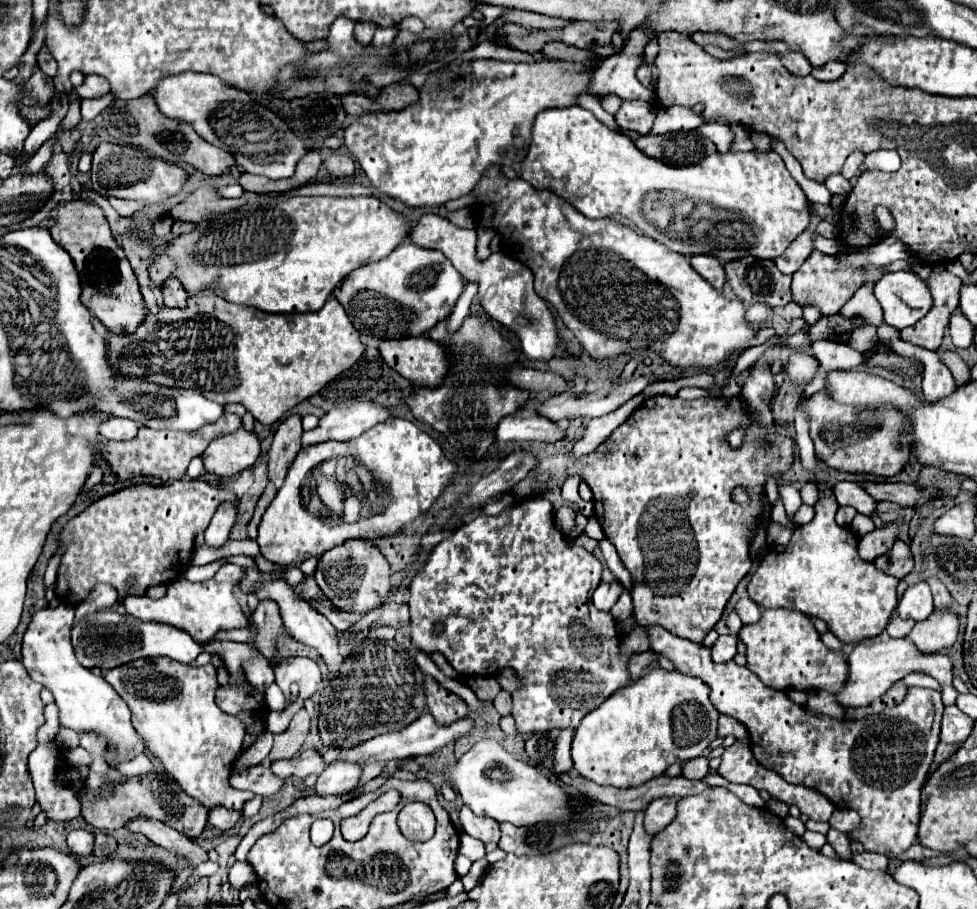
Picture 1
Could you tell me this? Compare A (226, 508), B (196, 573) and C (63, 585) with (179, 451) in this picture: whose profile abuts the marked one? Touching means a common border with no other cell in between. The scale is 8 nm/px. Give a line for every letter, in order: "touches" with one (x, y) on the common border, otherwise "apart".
A: apart
B: apart
C: touches (172, 481)

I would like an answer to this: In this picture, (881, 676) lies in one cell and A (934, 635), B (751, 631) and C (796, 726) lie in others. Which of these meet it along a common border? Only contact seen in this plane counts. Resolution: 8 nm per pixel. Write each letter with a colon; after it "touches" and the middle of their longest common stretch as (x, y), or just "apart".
A: touches (919, 648)
B: touches (847, 677)
C: touches (941, 699)

